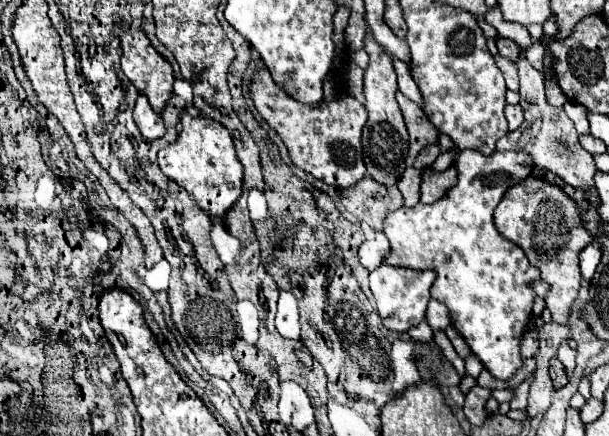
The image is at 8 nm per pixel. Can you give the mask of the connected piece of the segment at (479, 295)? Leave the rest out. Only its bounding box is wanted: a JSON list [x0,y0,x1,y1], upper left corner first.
[384,150,538,380]

